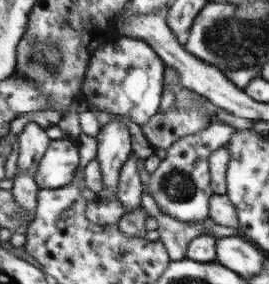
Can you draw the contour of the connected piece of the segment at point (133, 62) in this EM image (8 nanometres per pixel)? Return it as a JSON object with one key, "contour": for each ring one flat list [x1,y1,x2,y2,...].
{"contour":[[123,35,93,52,83,80,80,101,83,109,123,115,143,127,160,109,163,92,164,62,143,40]]}

